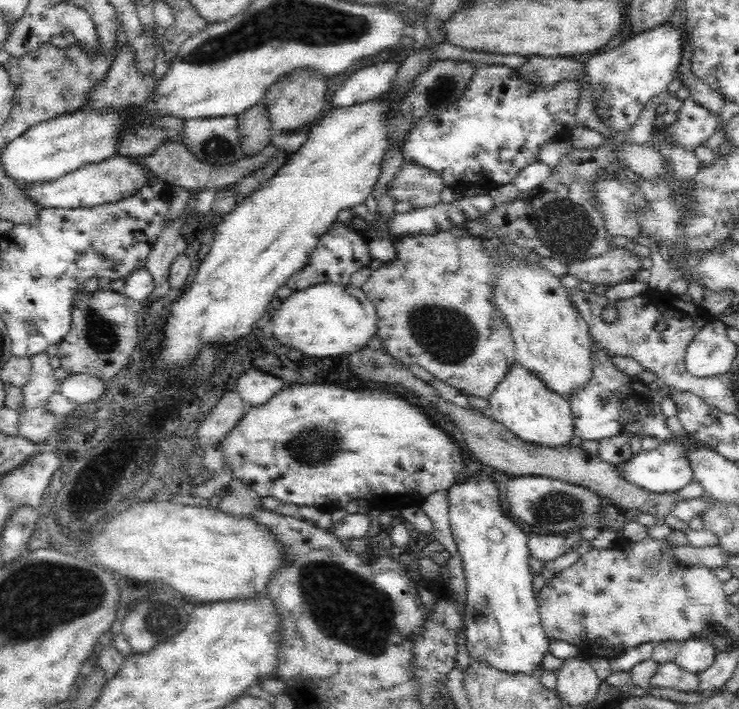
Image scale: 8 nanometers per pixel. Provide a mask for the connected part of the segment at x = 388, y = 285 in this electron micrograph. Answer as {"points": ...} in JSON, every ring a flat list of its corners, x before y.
{"points":[[450,225,448,229,442,229,437,233,404,233,398,236,392,243,396,247,397,260,392,263,383,264,379,269,372,271,370,278,367,282,364,282,361,288,376,309,375,334,380,338,382,348,405,365,416,364,416,366,421,366,436,379,442,380,448,386,454,386,454,388,457,388,463,394,487,399,488,395,499,383,499,380,509,371,508,367,515,361,515,356,513,355,513,338,509,326,491,303,495,273,493,270,493,260,489,260,489,257,486,257,486,253,483,252,482,238,468,233,468,229,464,225]]}

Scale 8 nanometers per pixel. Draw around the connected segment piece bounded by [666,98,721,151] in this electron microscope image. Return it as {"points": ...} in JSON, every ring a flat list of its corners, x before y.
{"points":[[691,98,683,102,676,120,666,125,666,131,670,137,694,151,698,146,706,144,708,138,719,129,721,116,708,111]]}

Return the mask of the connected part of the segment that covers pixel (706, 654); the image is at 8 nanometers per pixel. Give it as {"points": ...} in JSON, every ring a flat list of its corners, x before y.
{"points":[[692,639,683,641,674,661,684,672,697,675,714,664,716,655,708,640]]}

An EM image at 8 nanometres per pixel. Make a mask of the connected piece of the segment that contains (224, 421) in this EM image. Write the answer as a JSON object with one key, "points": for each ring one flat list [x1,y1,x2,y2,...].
{"points":[[236,390,226,392,197,428,196,444,204,451,206,448,215,448,220,437,224,436,248,409,250,406]]}

